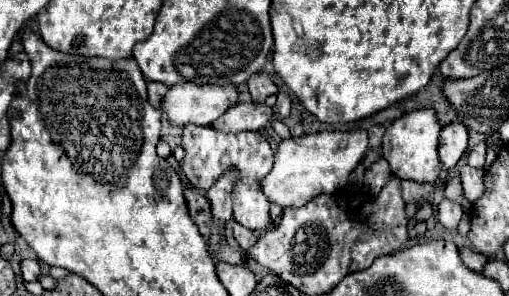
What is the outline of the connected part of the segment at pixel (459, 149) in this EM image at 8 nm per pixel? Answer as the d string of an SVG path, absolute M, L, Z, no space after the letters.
M451 122L445 128L441 128L441 136L439 136L439 160L441 164L451 170L459 158L465 154L467 150L467 128L459 122Z

